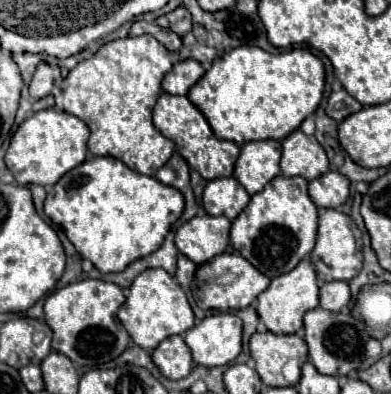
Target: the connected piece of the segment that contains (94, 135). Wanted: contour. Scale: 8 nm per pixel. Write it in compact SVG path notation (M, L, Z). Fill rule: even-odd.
M129 35L125 39L115 39L101 45L91 59L81 61L75 69L71 69L71 73L61 83L61 97L57 99L57 107L87 123L87 127L91 129L87 147L93 155L111 155L123 161L127 167L153 177L157 169L161 169L169 161L175 149L175 143L155 131L155 125L151 121L151 111L157 103L157 97L161 95L161 81L171 71L171 67L173 63L169 59L169 51L151 35Z

